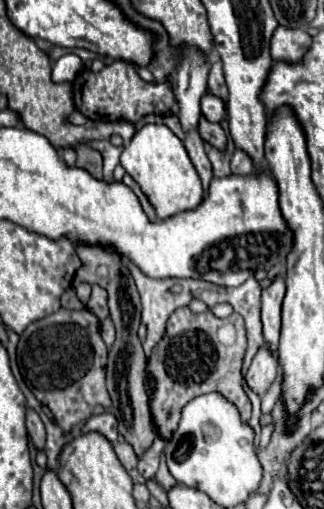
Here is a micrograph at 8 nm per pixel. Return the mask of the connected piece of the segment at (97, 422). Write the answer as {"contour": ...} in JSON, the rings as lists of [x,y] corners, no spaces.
{"contour":[[[110,412],[100,414],[100,416],[92,416],[92,418],[86,420],[86,424],[82,426],[80,432],[82,432],[82,434],[98,432],[98,434],[102,434],[108,442],[116,442],[116,438],[118,438],[116,418],[114,418],[114,414],[110,414]]]}

